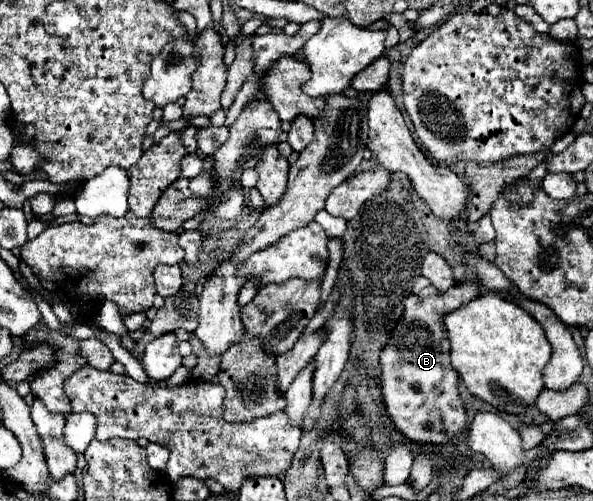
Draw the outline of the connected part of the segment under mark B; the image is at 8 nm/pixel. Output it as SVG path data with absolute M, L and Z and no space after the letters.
M459 282L451 286L447 292L439 292L433 286L427 286L419 294L411 294L405 300L403 320L399 322L399 328L391 334L391 340L387 342L387 348L383 348L383 354L381 354L381 370L383 370L381 390L383 390L387 414L391 416L397 430L409 440L439 444L459 436L465 430L467 416L465 416L465 408L461 404L461 396L457 388L459 374L449 364L449 340L443 328L443 316L459 308L461 304L473 300L477 294L479 294L479 284Z

